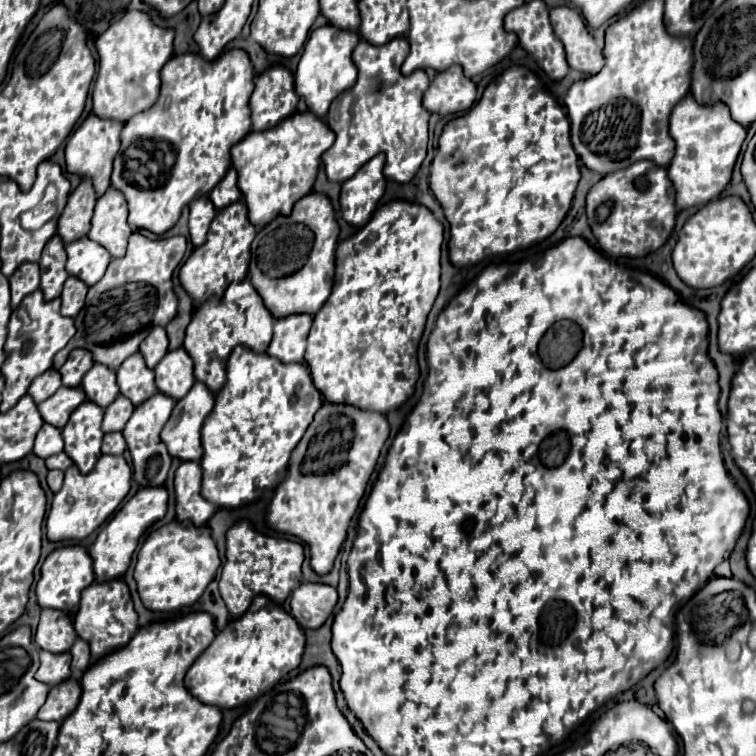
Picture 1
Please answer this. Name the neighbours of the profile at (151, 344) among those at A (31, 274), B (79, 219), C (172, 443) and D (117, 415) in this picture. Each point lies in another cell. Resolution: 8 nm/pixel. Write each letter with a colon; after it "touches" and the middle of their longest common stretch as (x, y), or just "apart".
A: apart
B: apart
C: apart
D: apart

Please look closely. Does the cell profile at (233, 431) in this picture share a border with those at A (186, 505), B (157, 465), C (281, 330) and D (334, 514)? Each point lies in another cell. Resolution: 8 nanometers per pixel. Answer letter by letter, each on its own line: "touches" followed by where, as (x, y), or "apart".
A: touches (200, 488)
B: apart
C: touches (281, 360)
D: touches (297, 445)

